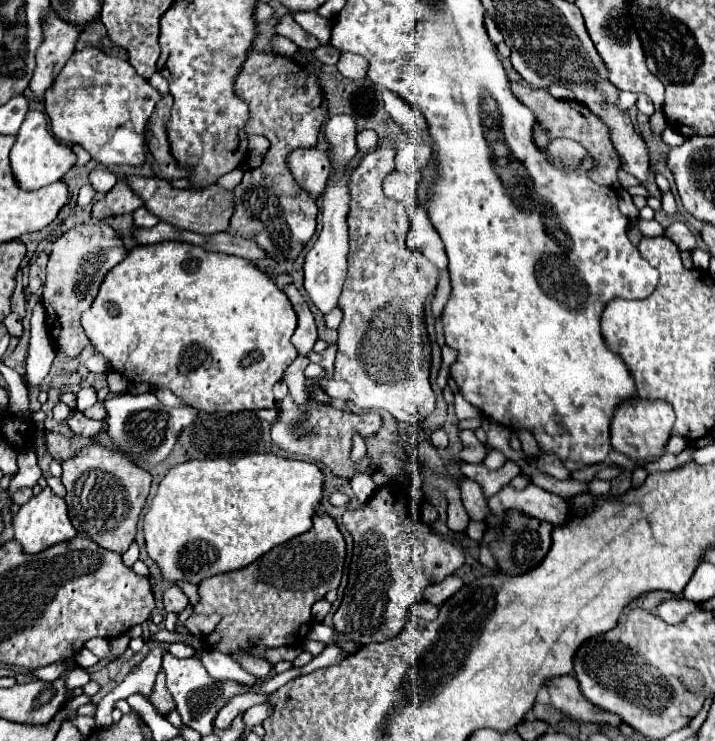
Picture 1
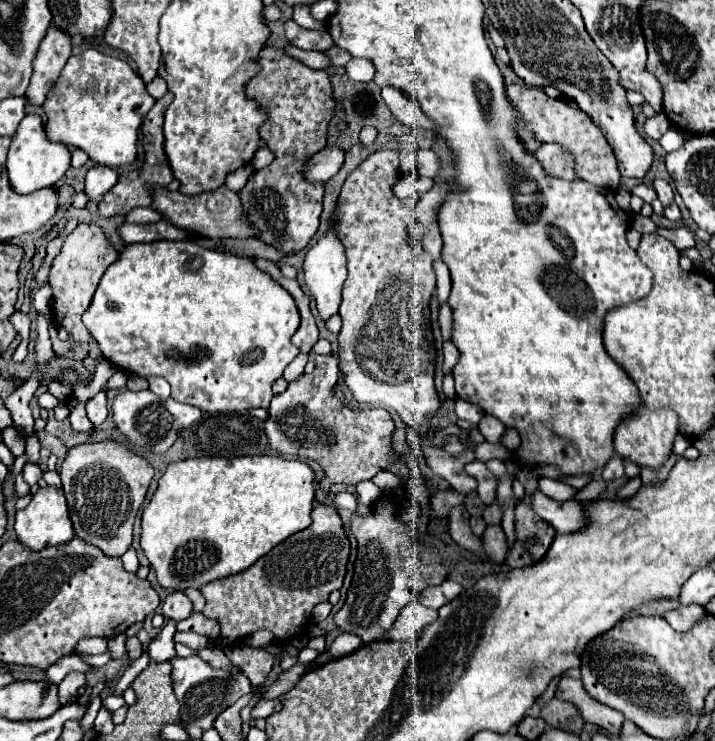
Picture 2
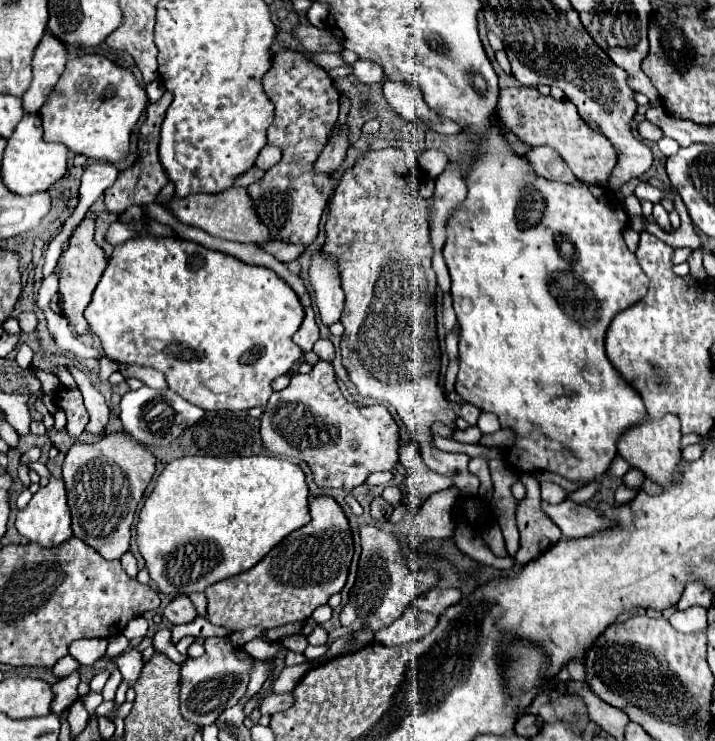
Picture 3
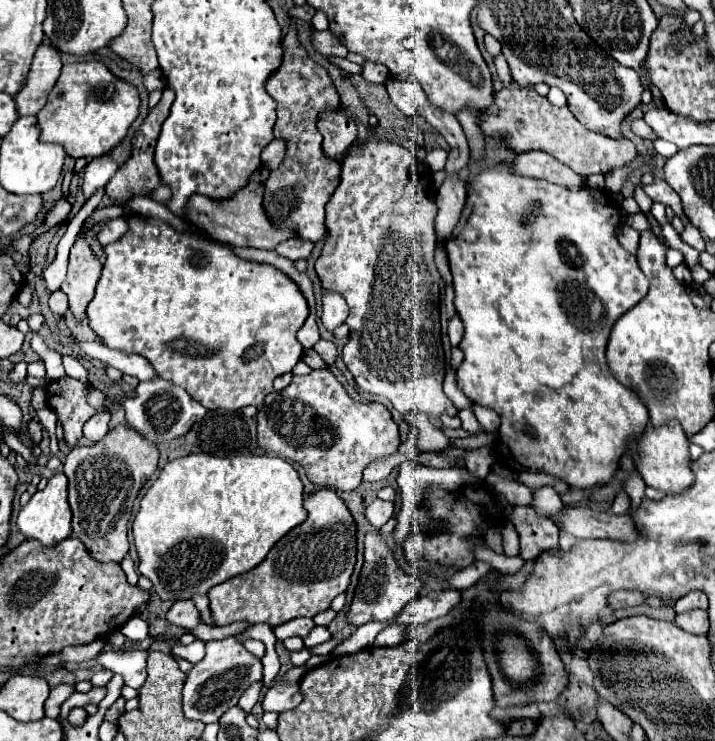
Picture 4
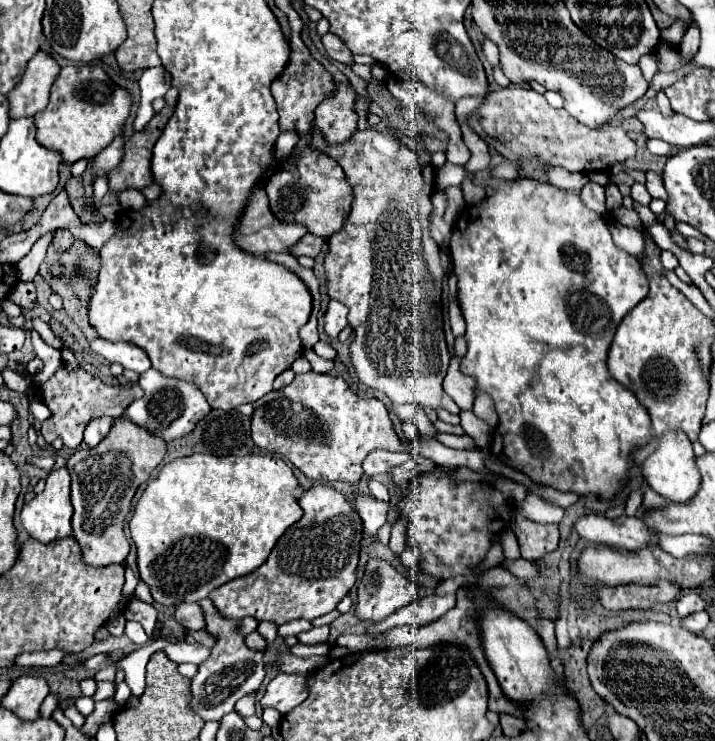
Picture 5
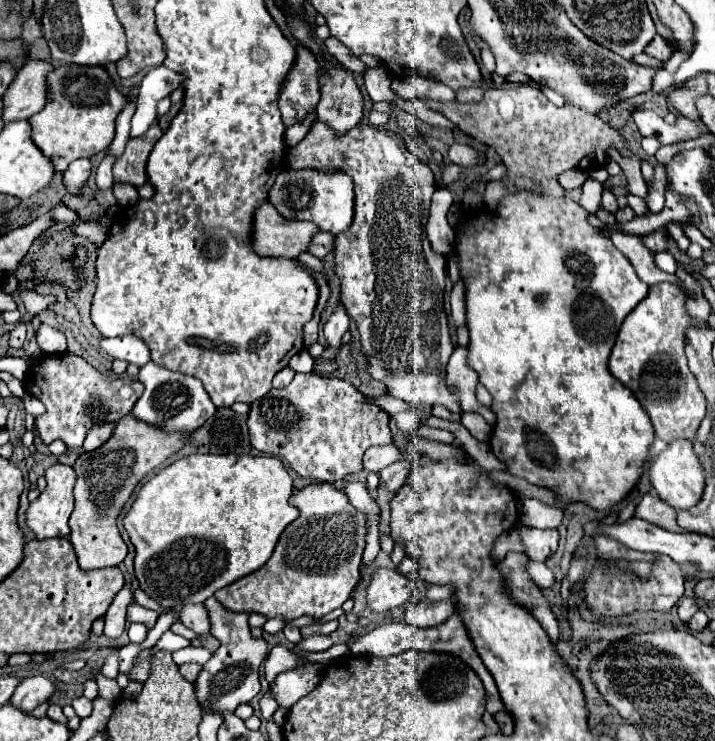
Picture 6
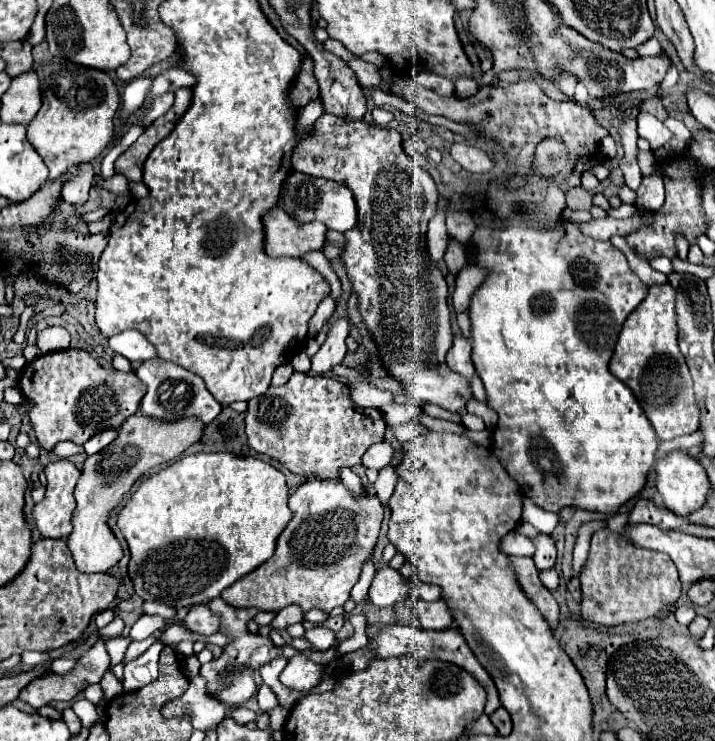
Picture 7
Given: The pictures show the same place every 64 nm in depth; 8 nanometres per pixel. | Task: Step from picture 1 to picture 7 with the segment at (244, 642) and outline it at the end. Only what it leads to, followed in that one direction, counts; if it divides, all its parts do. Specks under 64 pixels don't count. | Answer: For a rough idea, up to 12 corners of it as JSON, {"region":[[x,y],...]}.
{"region":[[312,478],[274,556],[220,594],[328,614],[372,554],[380,500]]}

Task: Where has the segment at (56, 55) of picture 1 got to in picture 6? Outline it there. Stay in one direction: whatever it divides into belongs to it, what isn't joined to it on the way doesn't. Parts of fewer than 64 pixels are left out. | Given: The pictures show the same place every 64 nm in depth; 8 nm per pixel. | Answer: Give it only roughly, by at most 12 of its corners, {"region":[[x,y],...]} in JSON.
{"region":[[28,58],[4,94],[4,120],[28,120],[48,94],[46,60]]}

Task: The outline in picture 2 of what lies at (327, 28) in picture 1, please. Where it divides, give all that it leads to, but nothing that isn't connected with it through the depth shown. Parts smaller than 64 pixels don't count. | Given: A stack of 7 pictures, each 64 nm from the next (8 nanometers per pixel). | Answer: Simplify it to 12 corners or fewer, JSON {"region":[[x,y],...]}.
{"region":[[295,6],[293,20],[301,27],[319,30],[324,23],[311,16],[309,6]]}

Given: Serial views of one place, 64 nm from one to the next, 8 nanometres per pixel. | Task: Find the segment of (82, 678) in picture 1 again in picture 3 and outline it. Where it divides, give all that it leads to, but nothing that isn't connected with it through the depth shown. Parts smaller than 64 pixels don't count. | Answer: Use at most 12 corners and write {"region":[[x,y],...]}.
{"region":[[72,672],[52,686],[52,712],[62,712],[78,698],[80,674]]}

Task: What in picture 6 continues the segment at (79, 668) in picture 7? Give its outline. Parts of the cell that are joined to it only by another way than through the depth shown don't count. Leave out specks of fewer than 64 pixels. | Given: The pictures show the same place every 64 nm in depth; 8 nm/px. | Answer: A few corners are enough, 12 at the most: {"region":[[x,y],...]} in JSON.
{"region":[[46,676],[24,678],[10,704],[26,714],[56,690]]}

